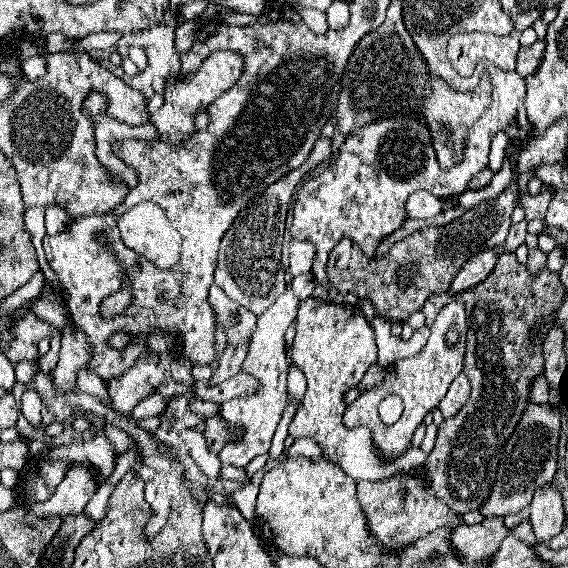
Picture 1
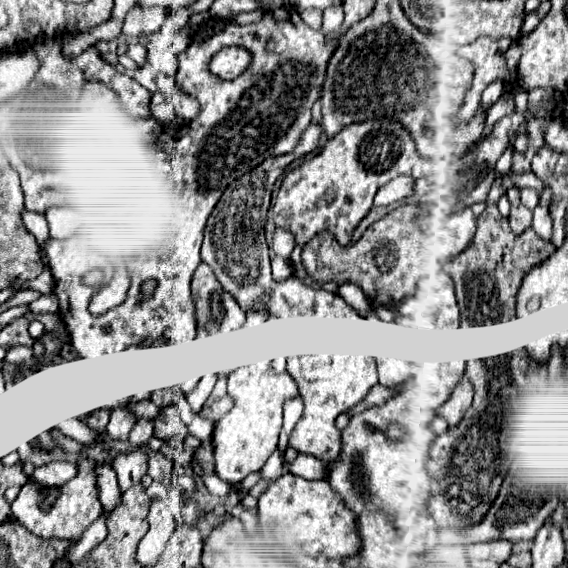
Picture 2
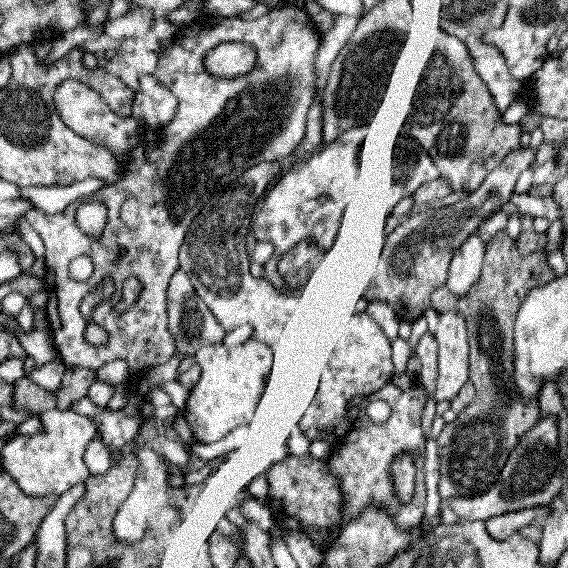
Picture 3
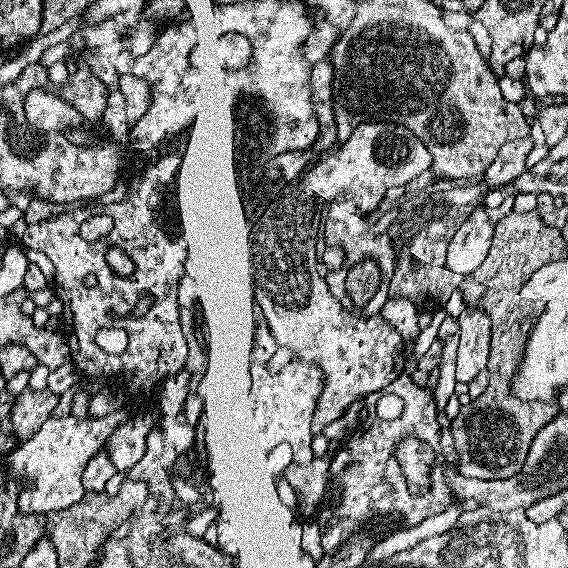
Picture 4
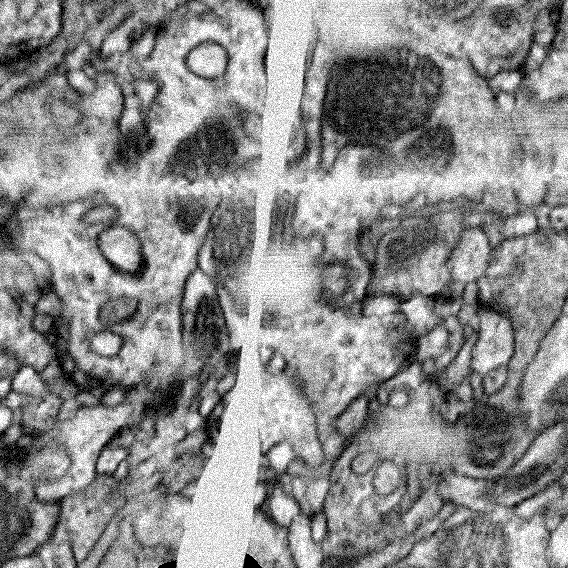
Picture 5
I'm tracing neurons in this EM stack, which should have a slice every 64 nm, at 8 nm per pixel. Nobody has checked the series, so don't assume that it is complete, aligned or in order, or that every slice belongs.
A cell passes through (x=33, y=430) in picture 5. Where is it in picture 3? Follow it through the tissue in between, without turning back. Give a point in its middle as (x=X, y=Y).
(x=29, y=395)

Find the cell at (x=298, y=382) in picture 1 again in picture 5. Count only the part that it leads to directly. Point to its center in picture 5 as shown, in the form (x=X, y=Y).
(x=333, y=448)

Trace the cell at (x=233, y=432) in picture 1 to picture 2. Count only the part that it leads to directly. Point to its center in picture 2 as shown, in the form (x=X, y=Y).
(x=206, y=454)

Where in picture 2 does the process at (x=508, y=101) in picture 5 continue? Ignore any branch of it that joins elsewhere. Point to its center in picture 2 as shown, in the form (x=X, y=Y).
(x=494, y=92)

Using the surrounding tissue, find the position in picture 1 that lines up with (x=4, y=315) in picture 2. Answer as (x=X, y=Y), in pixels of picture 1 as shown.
(x=12, y=324)

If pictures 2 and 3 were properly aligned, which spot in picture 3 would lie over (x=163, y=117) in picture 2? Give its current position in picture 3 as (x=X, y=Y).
(x=143, y=119)

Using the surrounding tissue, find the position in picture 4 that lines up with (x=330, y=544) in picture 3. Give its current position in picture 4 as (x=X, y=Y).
(x=342, y=534)

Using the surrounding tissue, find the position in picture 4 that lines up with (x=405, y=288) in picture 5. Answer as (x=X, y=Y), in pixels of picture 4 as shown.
(x=424, y=284)

